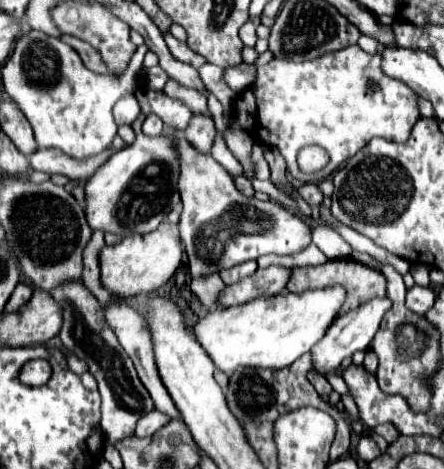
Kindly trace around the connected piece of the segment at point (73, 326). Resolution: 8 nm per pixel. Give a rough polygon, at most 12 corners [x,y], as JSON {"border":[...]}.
{"border":[[63,283],[59,333],[89,363],[113,445],[135,433],[153,401],[99,301]]}

